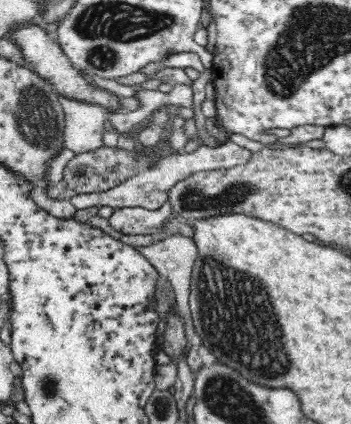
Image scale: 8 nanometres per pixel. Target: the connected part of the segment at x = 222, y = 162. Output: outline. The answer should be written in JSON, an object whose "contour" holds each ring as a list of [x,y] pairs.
{"contour":[[[225,141],[214,148],[201,145],[197,150],[190,153],[173,153],[168,157],[162,158],[154,167],[147,168],[145,171],[137,172],[131,175],[125,182],[113,186],[103,192],[89,192],[75,194],[71,196],[72,204],[79,210],[80,208],[89,208],[90,206],[115,206],[123,207],[141,207],[147,210],[157,210],[161,208],[169,198],[169,191],[180,180],[201,171],[212,171],[224,169],[228,170],[234,166],[245,164],[252,154],[249,150],[238,146],[232,141]]]}

